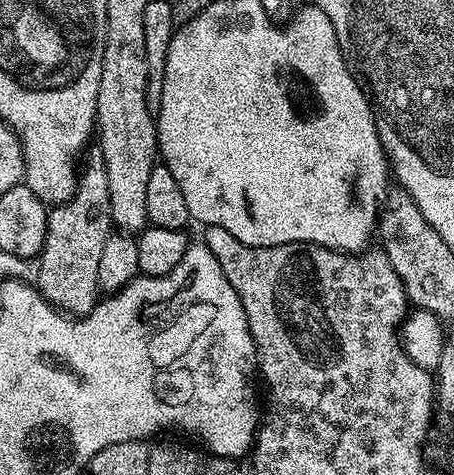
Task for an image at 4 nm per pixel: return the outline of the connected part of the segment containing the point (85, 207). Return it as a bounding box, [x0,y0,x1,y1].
[35,148,115,317]

